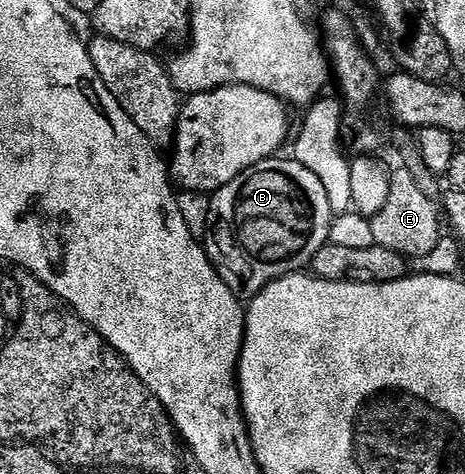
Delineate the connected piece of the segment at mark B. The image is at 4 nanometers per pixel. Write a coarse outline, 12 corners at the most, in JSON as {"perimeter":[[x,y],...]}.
{"perimeter":[[294,158],[211,196],[203,247],[238,298],[312,265],[334,212]]}

